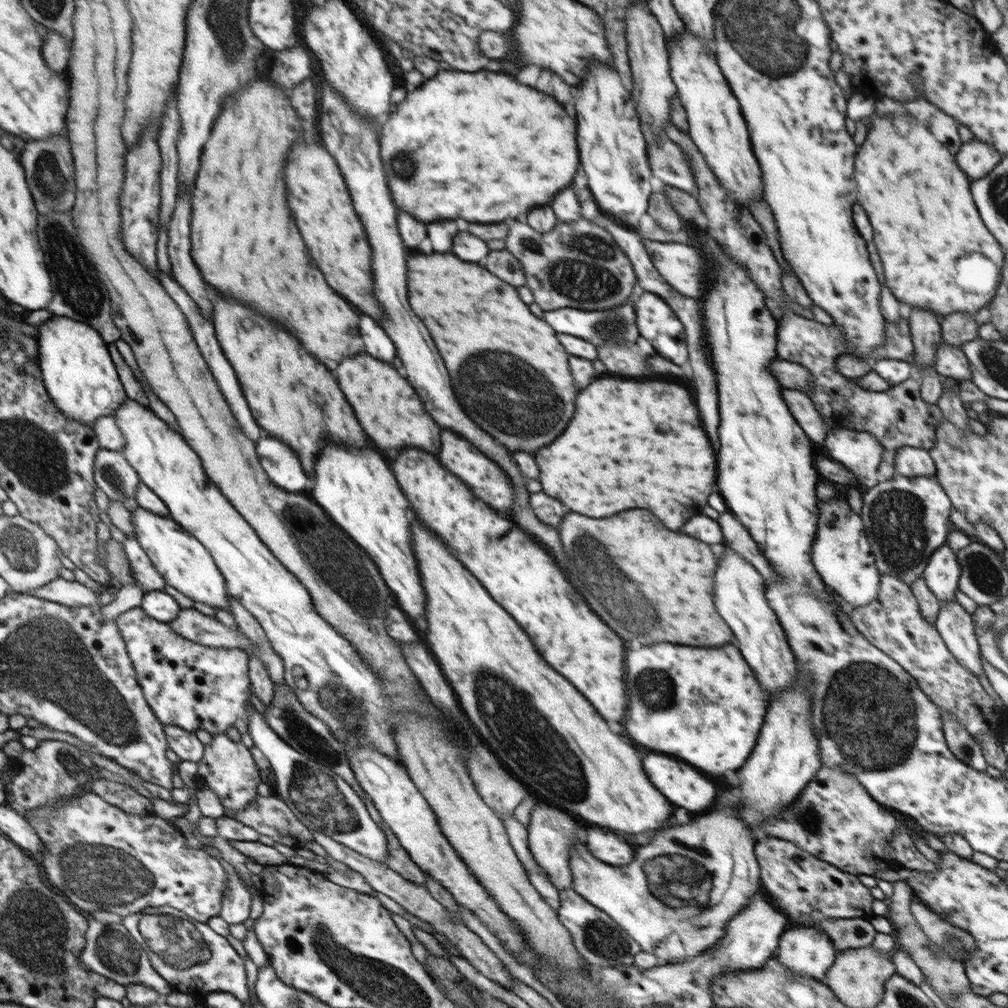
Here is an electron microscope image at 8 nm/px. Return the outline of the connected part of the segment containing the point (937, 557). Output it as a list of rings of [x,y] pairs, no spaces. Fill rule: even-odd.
[[[946,544],[936,549],[927,562],[923,579],[938,601],[956,600],[954,594],[959,589],[961,566],[955,552]]]

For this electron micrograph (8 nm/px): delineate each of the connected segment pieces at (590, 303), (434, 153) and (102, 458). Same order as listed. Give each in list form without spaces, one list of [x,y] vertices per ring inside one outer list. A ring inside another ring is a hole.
[[[508,220],[510,232],[506,238],[506,250],[514,254],[524,268],[526,286],[534,294],[534,302],[545,311],[558,310],[559,308],[577,308],[578,310],[604,310],[624,304],[634,295],[634,285],[638,284],[630,259],[621,251],[612,235],[604,228],[592,224],[589,220],[576,220],[576,222],[558,222],[552,232],[536,232],[524,222]],[[528,242],[536,242],[540,246],[538,252],[528,250]]]
[[[452,68],[450,70],[440,69],[440,72],[434,78],[426,80],[426,84],[422,84],[418,90],[410,92],[406,96],[406,100],[400,102],[396,106],[396,110],[386,115],[380,123],[380,154],[382,154],[390,194],[392,194],[392,200],[394,200],[396,208],[412,214],[416,220],[426,222],[426,224],[436,222],[436,220],[452,220],[452,218],[464,218],[468,222],[490,224],[490,222],[506,220],[506,218],[518,218],[520,214],[526,214],[534,206],[550,204],[550,200],[554,198],[556,192],[570,186],[574,174],[578,172],[578,164],[580,164],[578,144],[576,144],[576,122],[572,118],[566,118],[566,116],[568,114],[564,112],[564,108],[556,100],[552,100],[546,94],[542,94],[538,90],[532,90],[528,86],[514,84],[514,78],[510,78],[506,74],[496,76],[494,72],[474,72],[474,74],[470,74],[470,72]]]
[[[99,448],[95,454],[94,480],[110,501],[123,503],[134,498],[141,480],[122,451]]]

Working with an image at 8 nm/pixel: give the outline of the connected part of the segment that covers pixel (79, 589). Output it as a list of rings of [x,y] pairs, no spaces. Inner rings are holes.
[[[55,578],[52,582],[26,592],[29,595],[58,602],[68,607],[90,607],[92,609],[101,609],[98,602],[98,591],[92,590],[78,581],[69,581],[63,578]]]

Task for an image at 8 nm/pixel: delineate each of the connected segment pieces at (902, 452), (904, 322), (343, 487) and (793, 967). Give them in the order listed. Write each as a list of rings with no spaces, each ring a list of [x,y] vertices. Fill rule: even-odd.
[[[902,446],[897,450],[894,470],[896,475],[908,477],[908,479],[934,477],[937,472],[931,453],[912,446]]]
[[[900,316],[895,323],[885,320],[884,340],[875,348],[873,356],[911,363],[914,355],[909,319]]]
[[[327,444],[314,464],[312,498],[330,514],[341,530],[368,553],[386,586],[396,596],[400,608],[408,616],[418,616],[412,618],[412,622],[418,622],[426,616],[426,591],[411,541],[411,506],[400,490],[384,458],[372,450],[360,452]]]
[[[798,926],[782,933],[775,957],[790,972],[824,982],[836,955],[833,942],[824,930]]]

